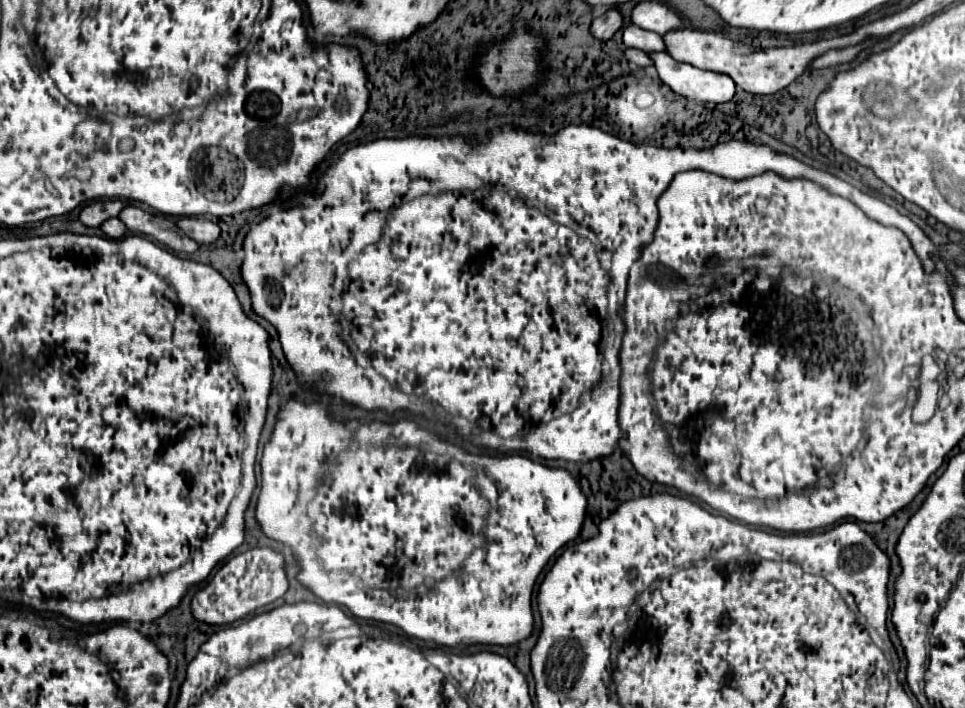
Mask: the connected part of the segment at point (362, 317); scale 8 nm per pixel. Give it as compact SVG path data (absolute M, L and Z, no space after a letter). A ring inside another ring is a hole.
M569 124L569 126L565 126L565 128L563 128L563 130L559 130L559 132L555 132L555 134L551 134L551 136L547 136L547 134L541 134L541 132L537 132L537 130L521 130L521 128L513 128L513 126L501 126L501 128L495 128L495 130L491 130L491 132L487 132L487 136L485 136L485 138L483 138L483 140L471 140L471 142L465 142L465 136L439 136L439 138L435 138L435 136L407 136L407 138L379 138L379 140L373 140L373 142L367 142L367 144L359 144L359 146L353 146L353 148L349 148L349 150L345 150L345 152L343 152L343 154L341 154L341 156L339 156L339 158L337 158L337 162L335 162L335 164L331 164L331 166L329 166L329 170L327 170L327 172L325 172L325 188L323 188L323 192L319 192L319 194L313 194L313 196L307 196L307 198L305 198L305 200L303 200L303 202L301 202L301 204L299 204L299 206L295 206L295 208L289 208L289 210L279 210L279 212L273 212L273 214L271 214L271 216L267 216L267 218L265 218L265 220L261 220L261 222L259 222L259 224L257 224L257 226L251 226L251 230L249 230L249 232L247 232L247 236L245 236L245 240L243 240L243 252L245 252L245 258L243 258L243 264L241 264L241 276L243 276L243 282L245 282L245 284L247 284L247 288L249 288L249 294L251 294L251 308L253 308L253 312L255 312L255 314L257 314L257 316L261 316L261 318L265 318L265 320L267 320L267 322L271 322L271 324L273 324L273 326L275 326L275 328L277 328L277 332L279 332L279 340L281 340L281 346L283 346L283 352L285 352L285 358L287 358L287 362L289 362L289 366L291 366L291 368L293 368L293 370L295 370L295 374L297 374L297 380L299 380L299 384L301 384L301 386L303 386L303 388L305 388L305 390L309 390L309 392L313 392L313 394L319 394L319 396L333 396L333 398L343 398L343 400L345 400L345 402L349 402L349 404L351 404L351 406L353 406L353 408L363 408L363 410L367 410L367 412L377 412L377 410L383 410L383 412L385 412L385 414L393 414L393 412L397 412L397 410L403 410L403 412L407 412L407 414L421 414L421 416L425 416L425 418L427 418L427 420L431 420L431 422L443 422L443 424L447 424L447 426L453 426L453 428L455 428L455 430L457 430L457 436L461 436L461 438L463 438L463 442L471 442L471 444L473 444L473 446L477 446L477 448L485 448L485 450L495 450L495 452L529 452L529 454L531 454L531 456L535 456L535 458L543 458L543 460L565 460L565 462L591 462L591 460L597 460L597 458L605 458L605 456L611 456L611 454L613 454L613 450L615 450L615 446L617 446L617 442L619 442L619 440L621 440L621 438L623 438L623 432L621 432L621 428L619 428L619 422L617 422L617 412L619 412L619 390L620 390L620 388L619 388L619 381L620 381L620 376L621 376L621 367L620 367L620 362L619 362L619 352L620 352L620 350L621 350L621 343L622 343L622 338L623 338L623 335L624 335L624 332L625 332L625 324L624 324L624 323L623 323L623 318L621 318L621 314L619 314L619 312L621 312L621 308L623 308L623 300L625 300L625 296L626 296L626 290L627 290L627 279L628 279L628 276L629 276L629 270L630 270L630 268L631 268L631 264L633 264L633 262L635 262L635 260L639 260L639 256L641 256L641 250L643 250L643 246L647 246L647 242L653 242L653 232L655 232L655 228L657 228L657 222L659 222L659 212L657 212L657 198L659 198L659 196L661 196L661 194L663 194L663 192L665 192L665 188L667 188L667 186L669 186L669 184L671 184L671 180L673 180L673 176L675 176L675 174L679 174L679 172L685 172L685 170L705 170L705 172L711 172L711 174L717 174L717 176L723 176L723 178L729 178L729 180L743 180L743 178L749 178L749 176L757 176L757 174L765 174L765 172L775 172L775 174L781 174L781 176L783 176L783 178L805 178L805 180L811 180L811 182L815 182L815 184L819 184L819 186L825 186L825 190L827 190L827 192L833 192L833 194L839 194L839 196L843 196L843 198L847 198L847 200L851 200L851 202L853 202L853 204L855 204L855 206L859 206L859 208L861 208L861 210L863 210L863 212L865 212L865 214L867 214L867 216L869 216L869 218L873 218L873 220L877 220L877 222L879 222L879 224L883 224L883 226L895 226L895 228L899 228L899 230L901 230L901 232L905 232L905 234L907 234L907 238L909 238L909 240L911 240L911 246L913 246L913 250L915 250L915 252L917 252L917 256L919 256L919 260L921 260L921 264L923 264L923 268L925 268L925 270L927 270L927 272L933 272L933 270L935 270L935 262L933 262L933 256L939 256L939 250L937 250L937 246L935 246L935 244L933 244L933 242L931 242L931 240L929 240L929 238L927 238L927 236L925 236L925 232L923 232L923 230L921 230L921 228L919 228L919 226L917 226L917 224L915 224L915 222L913 222L913 220L911 220L911 218L907 218L907 216L903 216L903 214L899 214L899 212L897 212L897 210L895 210L895 208L891 208L891 206L889 206L889 204L885 204L885 202L883 202L883 200L879 200L879 198L875 198L875 196L871 196L871 194L865 194L865 192L861 192L861 190L859 190L859 188L853 188L853 186L851 186L851 184L847 184L847 182L843 182L843 180L841 180L841 178L837 178L837 176L833 176L833 174L829 174L829 172L825 172L825 170L817 170L817 168L811 168L811 166L807 166L807 164L803 164L803 162L799 162L799 160L795 160L795 158L791 158L791 156L785 156L785 154L777 154L777 152L773 152L773 150L771 150L771 148L769 148L769 146L761 146L761 144L749 144L749 142L737 142L737 140L731 140L731 142L725 142L725 144L717 144L717 146L715 146L715 148L711 148L711 150L681 150L681 148L675 148L675 150L667 150L667 148L657 148L657 146L635 146L635 144L631 144L631 142L625 142L625 140L621 140L621 138L615 138L615 136L611 136L611 134L607 134L607 132L603 132L603 130L599 130L599 128L595 128L595 126L589 126L589 124L579 124L579 126L575 126L575 124ZM411 179L428 179L428 180L430 180L430 181L442 181L442 182L443 182L443 184L444 184L444 191L442 191L442 192L441 192L441 193L440 193L440 194L437 194L437 196L433 196L433 194L425 194L425 196L417 196L417 198L413 198L413 200L411 200L411 202L403 202L403 201L404 201L404 196L405 196L405 195L406 195L406 193L407 193L407 191L408 191L408 186L409 186L409 184L410 184L410 182L411 182L411 181L412 181L412 180L411 180ZM512 181L513 181L513 188L515 188L515 192L517 192L517 198L515 198L515 196L511 196L511 194L509 194L509 192L507 192L507 190L505 190L505 188L503 188L503 186L506 186L506 185L508 185L508 184L511 184L511 182L512 182ZM527 198L537 198L537 202L539 202L539 206L541 206L541 210L545 210L545 212L559 212L559 214L565 214L565 212L569 212L569 214L573 214L573 218L575 218L575 220L581 220L581 222L583 222L583 224L585 224L585 226L589 226L589 228L591 228L591 230L593 230L593 232L595 232L595 234L597 234L597 236L599 236L599 240L601 240L601 242L603 242L603 246L605 246L605 248L611 248L611 252L613 252L613 270L611 270L611 282L610 282L610 285L609 285L609 272L607 272L607 270L603 270L603 268L601 268L601 264L599 264L599 258L597 258L597 250L595 250L595 244L591 244L591 242L589 242L589 240L581 240L581 238L579 238L579 236L577 236L577 234L575 234L575 232L573 232L573 230L569 230L569 228L565 228L565 226L561 226L561 224L557 224L557 222L555 222L555 220L551 220L551 218L549 218L549 216L547 216L547 214L543 214L543 212L541 212L541 210L539 210L539 208L537 208L537 206L531 206L531 204L525 204L525 200L527 200ZM345 265L347 265L347 272L349 272L349 290L345 290L345 292L343 292L343 294L341 294L341 298L343 298L343 310L341 310L341 312L343 312L343 316L345 316L345 320L347 320L347 326L349 326L349 332L351 332L351 340L353 340L353 342L355 342L355 344L357 344L357 348L359 348L359 350L361 350L361 352L363 352L363 354L367 354L367 356L369 356L369 362L371 362L371 368L373 368L373 370L375 370L375 372L377 372L377 374L375 374L375 376L373 376L373 378L365 378L365 370L363 370L363 368L361 368L361 366L359 366L359 364L355 364L355 362L353 362L353 360L351 360L351 356L349 356L349 350L347 350L347 346L345 346L345 344L343 344L343 338L341 338L341 326L340 326L340 319L341 319L341 317L340 317L340 314L339 314L339 313L337 313L337 314L331 314L331 310L329 310L329 302L331 302L331 292L333 292L333 288L331 288L331 284L333 284L333 278L335 278L335 271L336 271L336 270L337 270L337 266L342 266L342 267L343 267L343 266L345 266ZM601 342L603 342L603 343L604 343L604 349L603 349L603 351L602 351L602 354L603 354L603 355L604 355L604 361L605 361L605 374L601 374L601 362L603 362L603 356L601 356ZM411 396L415 396L415 398L419 398L419 400L421 400L421 402L419 402L419 404L411 404ZM427 402L429 402L429 404L433 404L433 402L435 402L435 404L439 404L439 406L441 406L441 414L439 414L439 412L435 412L435 410L433 410L433 408L425 408L425 404L427 404ZM507 422L519 422L519 426L517 426L517 428L511 428L511 430L505 430L505 428L507 428Z

